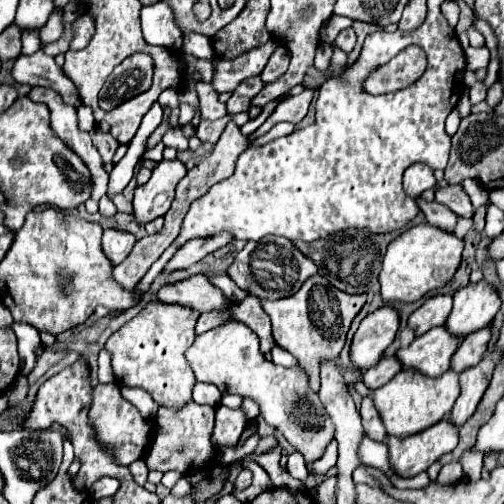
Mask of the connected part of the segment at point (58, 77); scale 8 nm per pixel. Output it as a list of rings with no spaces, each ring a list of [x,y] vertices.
[[[37,50],[31,56],[19,56],[15,60],[11,74],[13,74],[15,82],[19,82],[19,84],[52,88],[57,90],[63,101],[69,102],[71,106],[81,104],[73,82],[59,70],[55,60],[51,56],[47,56],[43,50]]]

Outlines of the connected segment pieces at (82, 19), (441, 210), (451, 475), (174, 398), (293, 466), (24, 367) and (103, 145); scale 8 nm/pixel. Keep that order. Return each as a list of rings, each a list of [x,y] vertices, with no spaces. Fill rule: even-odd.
[[[83,14],[75,20],[73,24],[73,30],[75,30],[75,38],[71,40],[71,50],[81,50],[89,44],[93,32],[95,32],[95,22],[89,14]]]
[[[417,198],[415,202],[417,202],[419,210],[425,214],[425,218],[427,218],[429,224],[453,232],[455,224],[457,224],[457,216],[455,216],[447,206],[441,206],[441,204],[435,202],[435,200],[433,200],[433,202],[427,202],[427,200],[423,200],[423,198]]]
[[[451,462],[444,465],[437,477],[437,482],[442,484],[453,484],[463,478],[462,467],[459,462]]]
[[[147,302],[145,308],[121,326],[105,344],[113,356],[113,372],[117,384],[139,386],[147,390],[159,406],[183,406],[191,400],[191,390],[195,386],[193,370],[185,360],[185,350],[195,340],[195,324],[199,312],[163,302]]]
[[[293,452],[289,456],[289,460],[287,460],[287,472],[289,472],[289,476],[293,476],[293,478],[297,478],[301,482],[307,478],[307,468],[305,468],[305,462],[303,462],[301,454]]]
[[[13,322],[11,324],[11,330],[17,334],[19,338],[19,354],[21,354],[21,374],[27,376],[35,362],[37,362],[37,356],[35,356],[35,348],[41,344],[39,342],[39,332],[29,326],[29,324],[21,324],[21,322]]]
[[[93,130],[91,132],[91,138],[93,138],[93,146],[99,150],[103,162],[111,162],[115,150],[117,150],[117,142],[109,136],[109,134],[103,134],[99,130]]]

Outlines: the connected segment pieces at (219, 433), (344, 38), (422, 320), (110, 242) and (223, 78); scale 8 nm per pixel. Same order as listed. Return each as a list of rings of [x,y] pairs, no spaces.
[[[217,406],[215,408],[215,428],[211,434],[211,444],[213,448],[223,448],[223,446],[233,446],[239,442],[245,426],[247,426],[247,416],[243,408],[227,408],[227,406]]]
[[[351,28],[343,30],[343,32],[341,32],[341,34],[335,38],[333,46],[337,46],[339,50],[343,50],[345,54],[349,54],[349,52],[353,50],[353,46],[355,46],[355,32],[353,32]]]
[[[437,294],[427,298],[427,302],[417,308],[411,316],[409,316],[409,326],[415,330],[417,336],[425,334],[427,330],[435,328],[435,326],[445,326],[449,312],[451,312],[453,300],[447,294]]]
[[[105,230],[103,232],[103,252],[117,266],[125,260],[135,244],[135,236],[121,230]]]
[[[271,38],[265,46],[253,48],[249,52],[245,52],[243,56],[237,56],[235,60],[215,60],[215,78],[213,78],[213,86],[217,92],[233,92],[243,80],[257,76],[263,72],[269,56],[275,52],[277,38]]]

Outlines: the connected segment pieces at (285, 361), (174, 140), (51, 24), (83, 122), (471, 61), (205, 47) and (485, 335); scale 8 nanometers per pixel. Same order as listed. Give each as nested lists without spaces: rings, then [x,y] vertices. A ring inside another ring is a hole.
[[[275,346],[273,348],[273,362],[275,364],[281,364],[281,366],[287,366],[287,368],[291,368],[291,366],[295,366],[297,364],[297,360],[289,354],[289,352],[285,352],[285,350],[281,350],[279,346]]]
[[[175,128],[175,130],[165,132],[163,144],[165,144],[165,146],[173,146],[173,148],[177,148],[177,150],[187,150],[187,148],[189,148],[189,146],[187,146],[187,138],[183,136],[181,128]]]
[[[55,10],[53,16],[49,18],[47,26],[43,26],[39,30],[39,38],[41,38],[41,46],[55,42],[59,36],[63,34],[63,22],[61,22],[61,10]]]
[[[81,104],[81,106],[77,108],[77,114],[79,114],[79,126],[81,126],[81,130],[93,130],[93,128],[95,128],[93,112],[89,110],[89,106]]]
[[[485,46],[481,48],[465,48],[465,58],[467,58],[467,68],[469,70],[479,70],[479,68],[487,68],[489,64],[489,50]]]
[[[193,32],[183,34],[183,52],[191,54],[195,58],[205,58],[205,60],[213,60],[213,56],[215,56],[215,52],[211,48],[211,40],[207,36],[193,34]]]
[[[485,326],[485,328],[477,330],[477,332],[465,336],[459,350],[453,356],[451,368],[455,372],[461,372],[461,370],[465,370],[469,366],[475,366],[483,358],[485,350],[487,350],[487,344],[489,344],[489,338],[491,338],[491,326]]]

